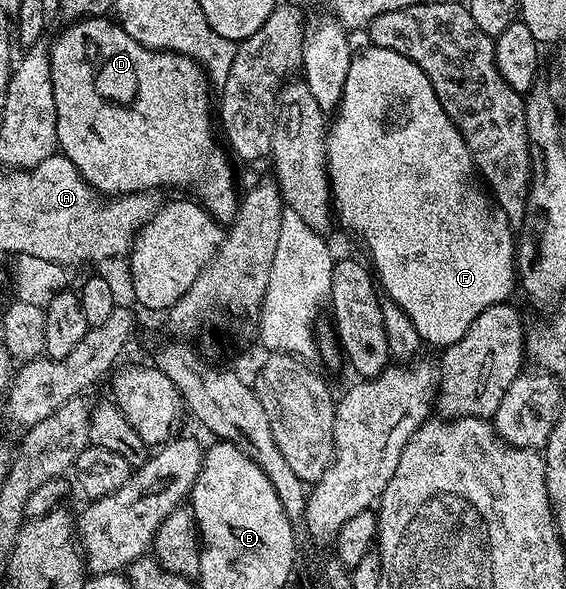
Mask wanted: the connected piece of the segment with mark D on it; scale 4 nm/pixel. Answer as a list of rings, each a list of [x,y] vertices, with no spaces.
[[[106,16],[75,19],[68,25],[71,26],[55,42],[50,42],[49,45],[51,78],[53,79],[53,103],[57,103],[58,152],[74,163],[77,171],[81,171],[83,178],[98,193],[109,197],[119,197],[122,193],[159,191],[162,185],[180,185],[181,188],[192,189],[196,193],[194,196],[197,198],[198,204],[207,210],[214,221],[230,223],[239,209],[241,197],[238,192],[235,194],[235,173],[231,170],[232,158],[222,144],[219,146],[215,142],[215,133],[211,130],[211,121],[213,125],[213,97],[211,101],[211,91],[213,89],[209,84],[207,74],[204,72],[204,67],[185,54],[168,52],[165,49],[150,49],[148,46],[142,45],[116,24],[114,20],[108,19]]]

